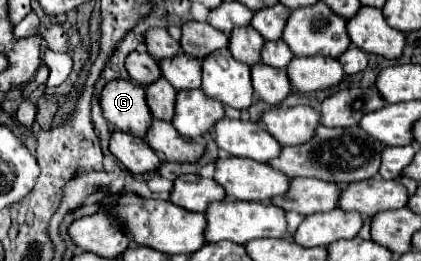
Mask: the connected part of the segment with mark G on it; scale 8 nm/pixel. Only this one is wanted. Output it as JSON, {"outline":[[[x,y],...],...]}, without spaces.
{"outline":[[[130,79],[108,81],[100,93],[100,107],[106,121],[136,137],[144,137],[152,123],[144,89]]]}

